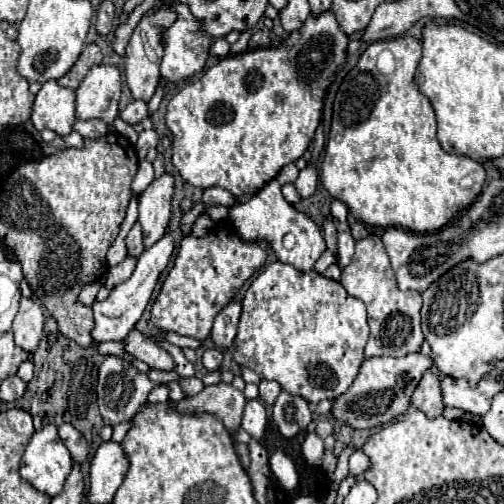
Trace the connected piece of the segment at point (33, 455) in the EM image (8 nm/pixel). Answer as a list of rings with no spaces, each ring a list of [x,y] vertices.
[[[43,426],[35,432],[21,458],[21,478],[35,490],[51,498],[63,492],[63,484],[73,468],[69,450],[63,446],[55,426]]]

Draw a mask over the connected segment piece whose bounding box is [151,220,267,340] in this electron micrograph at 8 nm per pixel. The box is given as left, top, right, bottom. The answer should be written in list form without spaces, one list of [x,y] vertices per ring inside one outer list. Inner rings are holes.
[[[219,220],[201,238],[189,234],[181,240],[173,268],[169,270],[161,292],[151,308],[151,322],[157,328],[205,340],[215,316],[235,298],[237,290],[265,264],[267,252],[257,242],[245,242],[237,236],[229,220]]]

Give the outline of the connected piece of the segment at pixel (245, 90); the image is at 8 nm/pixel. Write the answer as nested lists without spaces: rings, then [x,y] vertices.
[[[325,12],[321,18],[309,16],[305,26],[289,34],[279,48],[257,48],[225,56],[199,80],[179,90],[167,104],[165,124],[173,134],[173,166],[183,180],[197,188],[219,186],[233,196],[245,196],[259,192],[285,164],[301,158],[319,124],[325,88],[345,64],[345,48],[347,36],[337,26],[333,14]]]

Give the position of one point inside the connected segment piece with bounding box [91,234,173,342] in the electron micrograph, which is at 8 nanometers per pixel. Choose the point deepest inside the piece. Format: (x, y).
(117, 314)

